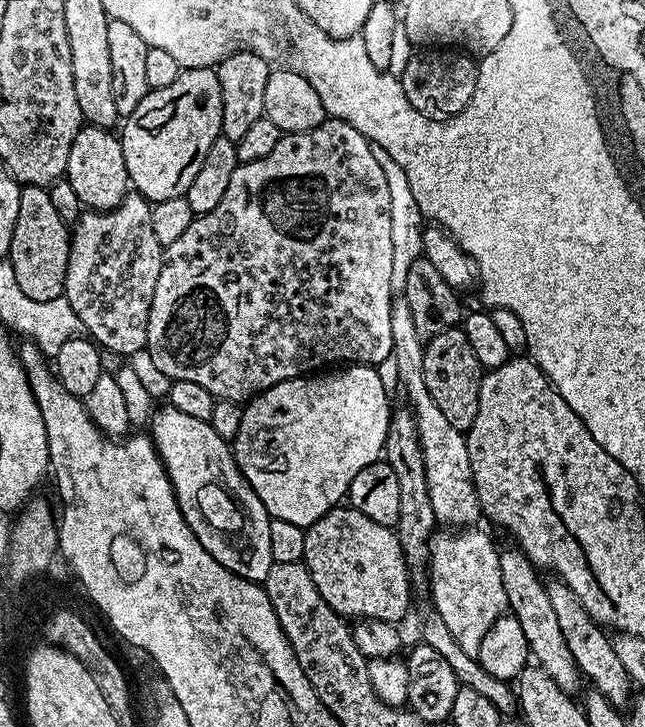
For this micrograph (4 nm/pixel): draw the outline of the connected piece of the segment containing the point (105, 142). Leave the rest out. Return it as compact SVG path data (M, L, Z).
M81 127L80 133L74 138L74 146L70 146L66 178L70 186L74 186L74 194L78 194L85 209L109 212L118 206L130 191L126 158L122 158L119 135L107 128Z

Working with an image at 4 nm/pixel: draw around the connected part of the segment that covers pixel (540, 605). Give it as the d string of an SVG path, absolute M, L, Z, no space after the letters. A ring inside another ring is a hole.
M509 546L508 549L505 547L501 551L500 565L502 586L506 589L507 611L514 618L518 618L518 623L522 625L531 659L544 668L550 674L550 678L554 678L554 682L563 692L579 693L582 677L574 662L574 654L570 654L570 649L566 646L566 638L562 638L562 630L554 615L550 597L546 595L546 583L543 579L540 580L541 573L536 565L526 558L526 554L515 546Z

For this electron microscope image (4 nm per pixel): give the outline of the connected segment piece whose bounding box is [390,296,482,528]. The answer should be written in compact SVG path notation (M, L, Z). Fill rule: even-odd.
M402 296L395 297L392 301L390 330L391 359L398 369L401 389L407 398L405 401L412 409L415 424L418 426L423 462L426 465L426 484L429 487L430 502L433 503L437 523L452 528L471 527L481 519L482 513L473 482L467 437L447 421L434 398L430 396L424 379L425 343L415 329L410 306Z

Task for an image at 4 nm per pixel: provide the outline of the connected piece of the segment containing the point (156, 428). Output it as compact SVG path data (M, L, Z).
M167 406L161 408L161 412L159 409L150 421L150 435L160 461L168 471L182 518L186 518L186 526L194 530L194 538L202 542L202 546L220 565L252 583L263 583L270 566L274 564L270 554L270 517L266 506L262 506L262 498L254 494L250 482L242 474L229 441L221 438L209 421L189 418L187 414L182 414L182 410Z

